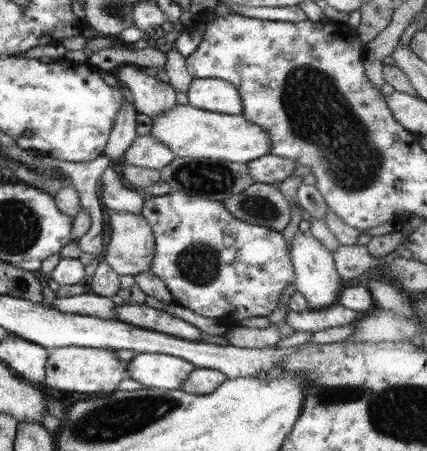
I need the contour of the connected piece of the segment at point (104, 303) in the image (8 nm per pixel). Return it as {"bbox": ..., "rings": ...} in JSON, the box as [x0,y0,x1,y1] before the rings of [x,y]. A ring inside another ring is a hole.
{"bbox":[52,291,117,320],"rings":[[[91,291],[68,297],[56,296],[52,307],[62,311],[62,313],[92,316],[105,320],[117,320],[115,319],[116,304],[112,302],[110,296],[99,296]]]}

